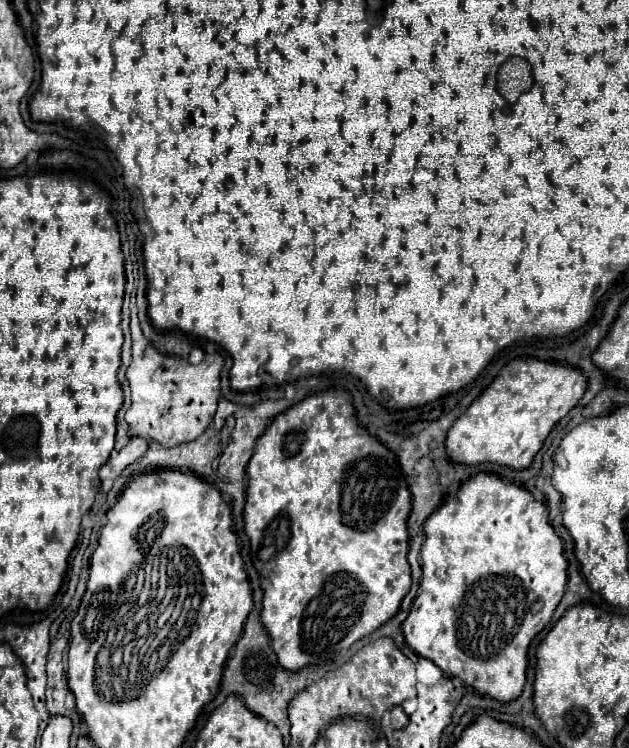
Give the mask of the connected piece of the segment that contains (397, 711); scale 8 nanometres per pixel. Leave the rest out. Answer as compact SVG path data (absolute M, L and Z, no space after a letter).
M395 706L395 708L389 712L389 722L391 722L391 728L393 728L393 730L403 730L403 728L409 724L409 716L403 712L401 706Z

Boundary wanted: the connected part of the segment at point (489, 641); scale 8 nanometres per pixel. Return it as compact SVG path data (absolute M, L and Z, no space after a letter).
M479 472L477 476L469 478L459 486L453 496L447 496L447 500L427 518L425 524L425 544L421 548L421 584L419 584L419 594L411 606L411 612L407 620L403 622L403 634L411 650L415 650L423 658L431 658L447 676L463 680L469 688L487 694L499 702L511 702L515 700L525 686L525 672L527 672L527 650L531 640L549 624L559 600L565 594L565 584L567 584L567 558L563 550L563 540L555 534L553 526L549 524L549 510L547 506L537 500L525 486L513 484L505 478L499 478L495 474Z

